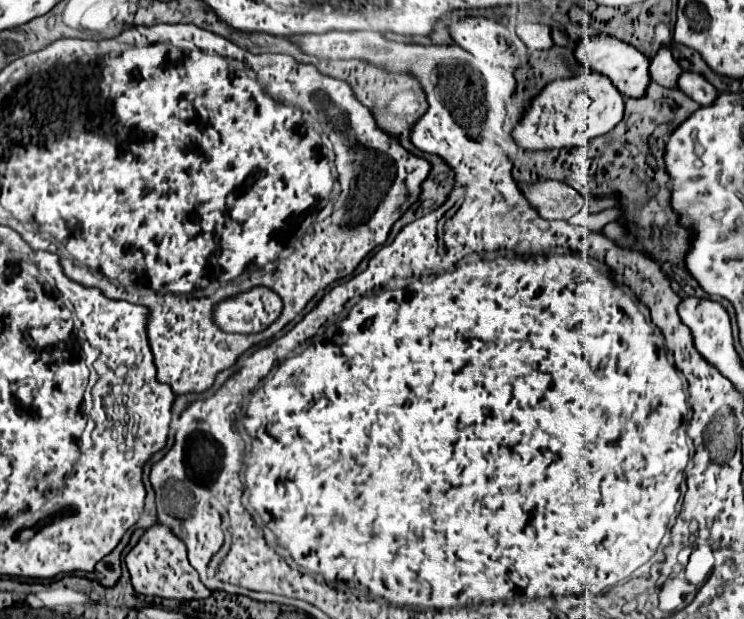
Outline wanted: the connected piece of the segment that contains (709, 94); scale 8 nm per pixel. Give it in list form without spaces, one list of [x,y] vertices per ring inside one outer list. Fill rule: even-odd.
[[[687,71],[679,77],[679,89],[685,91],[685,95],[689,95],[691,99],[695,99],[695,103],[699,103],[701,107],[707,107],[719,95],[719,91],[699,73],[687,73]]]

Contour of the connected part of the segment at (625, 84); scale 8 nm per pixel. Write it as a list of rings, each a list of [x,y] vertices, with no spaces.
[[[603,35],[603,37],[591,37],[591,39],[581,39],[579,45],[577,45],[577,51],[575,51],[577,59],[589,67],[591,71],[595,73],[601,73],[601,75],[607,75],[613,83],[613,87],[617,87],[617,91],[623,95],[623,97],[629,97],[629,99],[639,99],[645,95],[647,91],[647,85],[651,81],[649,77],[649,59],[639,53],[635,47],[615,39],[615,37],[609,37],[609,35]]]

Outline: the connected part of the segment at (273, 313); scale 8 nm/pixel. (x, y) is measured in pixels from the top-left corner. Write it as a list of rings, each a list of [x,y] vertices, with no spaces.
[[[255,287],[215,307],[215,323],[227,333],[257,333],[281,313],[281,299],[267,287]]]

